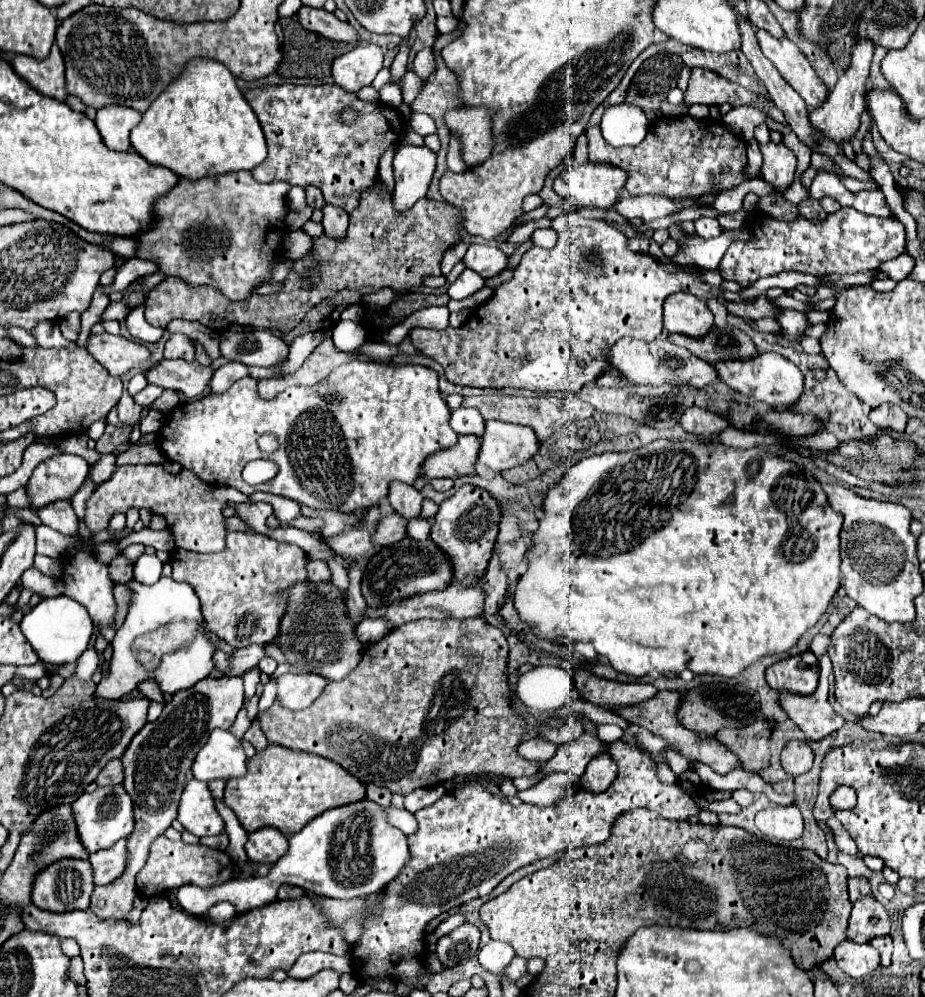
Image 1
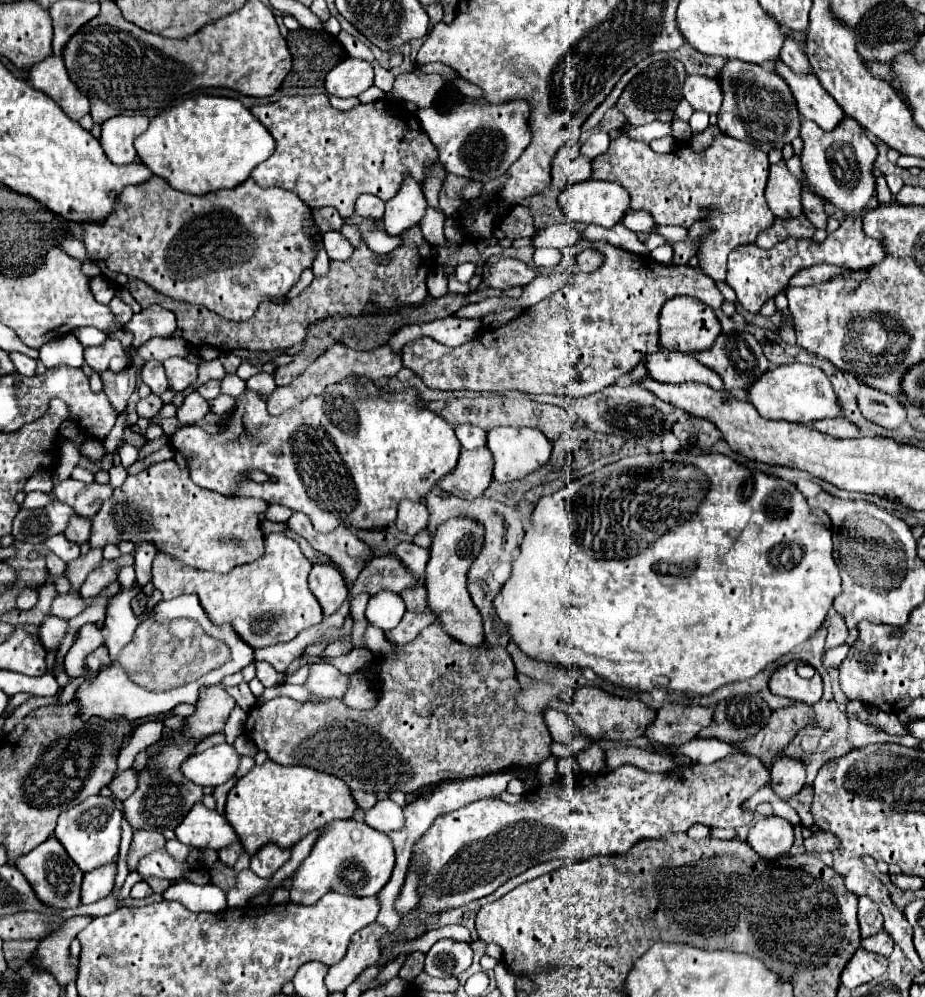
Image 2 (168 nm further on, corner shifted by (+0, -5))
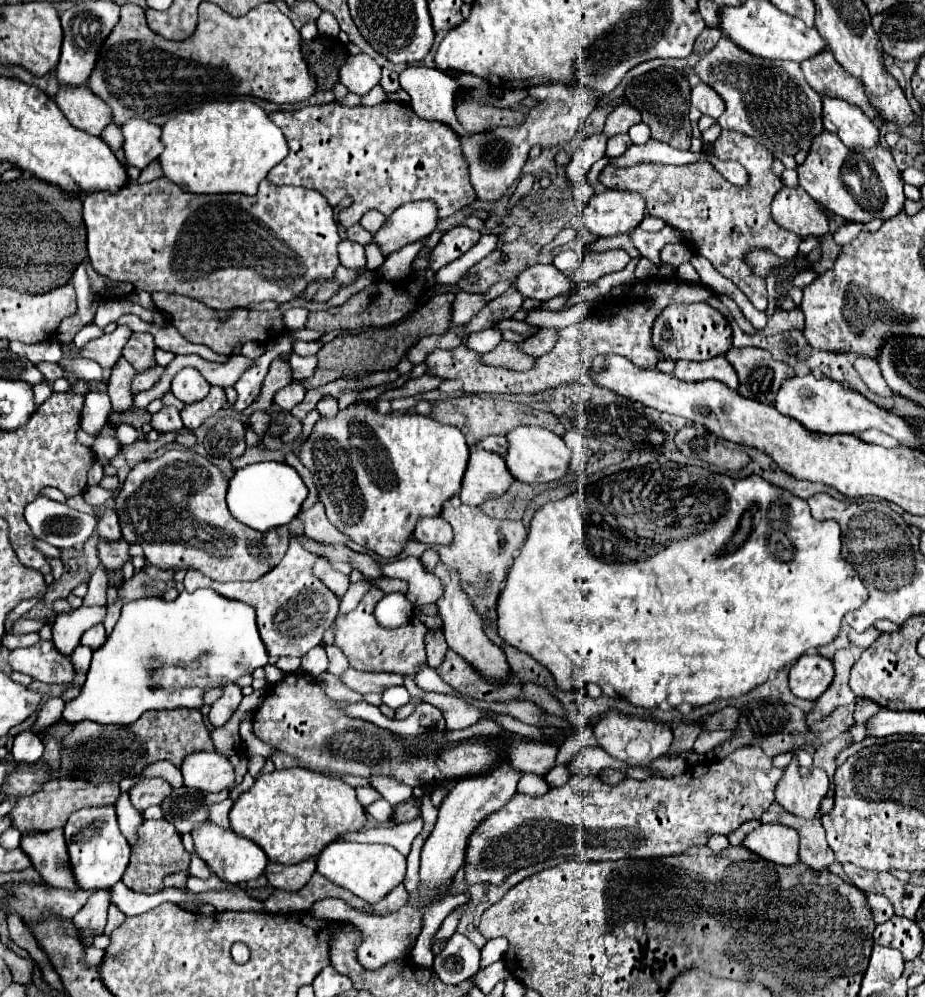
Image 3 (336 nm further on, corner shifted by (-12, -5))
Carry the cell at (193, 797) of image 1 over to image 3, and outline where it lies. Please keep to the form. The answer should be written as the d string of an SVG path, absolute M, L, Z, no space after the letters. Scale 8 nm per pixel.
M204 822L202 826L198 826L192 832L192 838L194 838L196 854L206 862L206 866L210 868L210 872L216 874L220 880L224 880L228 884L240 886L240 884L248 882L248 880L256 880L258 876L264 874L264 870L268 866L268 856L264 854L264 850L258 844L254 844L252 840L246 840L246 838L238 836L232 830L218 828L216 824Z

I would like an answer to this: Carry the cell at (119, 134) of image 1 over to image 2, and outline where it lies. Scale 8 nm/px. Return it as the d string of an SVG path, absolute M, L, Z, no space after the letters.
M114 116L102 124L100 144L114 164L130 164L136 160L134 138L148 128L146 116Z

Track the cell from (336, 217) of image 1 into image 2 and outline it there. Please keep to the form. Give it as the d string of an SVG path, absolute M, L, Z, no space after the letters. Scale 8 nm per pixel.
M326 232L322 238L330 260L348 260L352 256L352 244L340 232Z

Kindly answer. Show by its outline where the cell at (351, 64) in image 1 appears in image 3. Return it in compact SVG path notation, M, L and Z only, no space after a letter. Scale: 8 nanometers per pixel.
M356 54L340 68L340 82L354 94L368 94L380 82L380 66L366 54Z

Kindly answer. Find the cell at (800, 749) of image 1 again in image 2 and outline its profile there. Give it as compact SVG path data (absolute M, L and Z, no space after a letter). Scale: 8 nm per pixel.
M778 756L778 760L774 760L772 764L770 774L772 774L774 792L782 800L800 792L802 786L806 784L806 764L800 758Z

